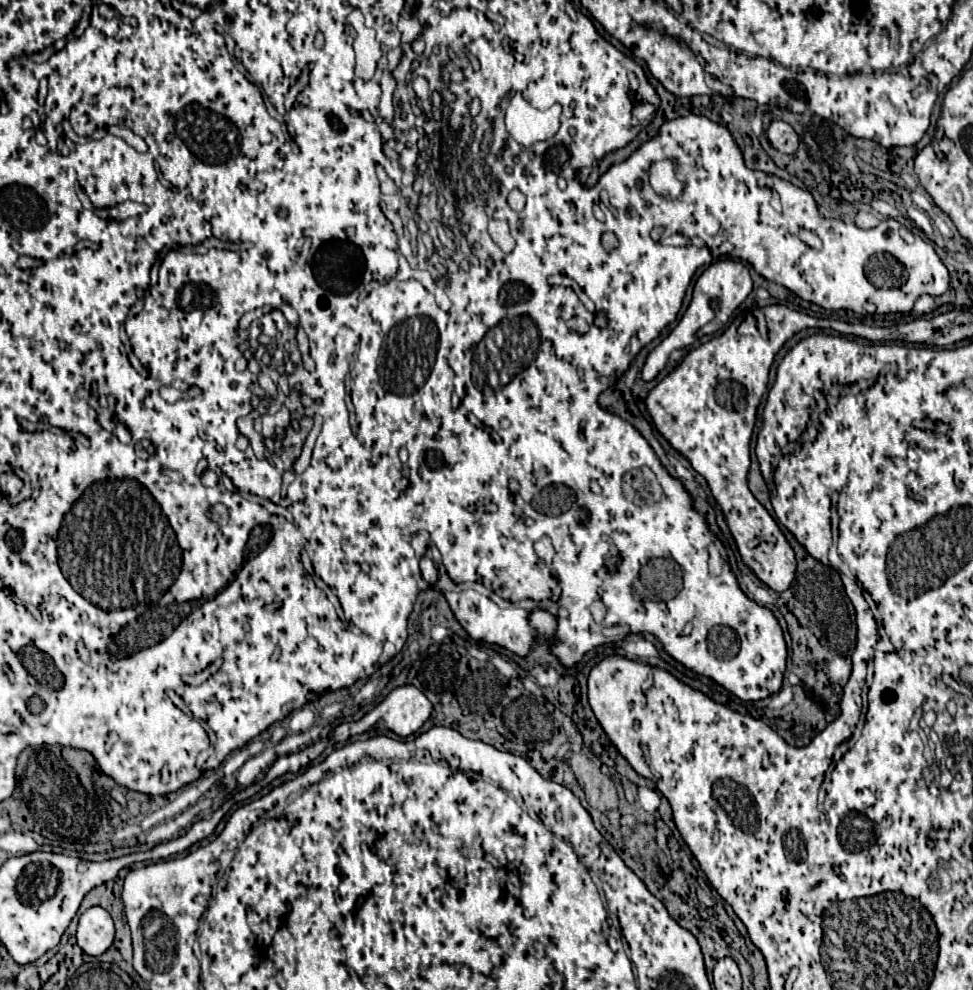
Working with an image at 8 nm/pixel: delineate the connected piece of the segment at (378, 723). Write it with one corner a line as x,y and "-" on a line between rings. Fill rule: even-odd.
416,686
394,688
372,712
358,722
358,734
368,730
392,730
406,738
414,734
432,714
430,700

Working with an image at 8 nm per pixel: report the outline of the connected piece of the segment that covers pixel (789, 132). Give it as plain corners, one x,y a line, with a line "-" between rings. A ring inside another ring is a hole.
782,120
770,122
770,126
766,130
766,136
768,136
770,144
784,154
794,154
796,148
798,148
798,138
796,138
794,128
790,124
782,122

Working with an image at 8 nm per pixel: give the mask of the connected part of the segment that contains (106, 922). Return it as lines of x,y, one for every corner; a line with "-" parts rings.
100,906
88,908
80,916
76,940
84,954
102,956
114,942
114,922
110,914

